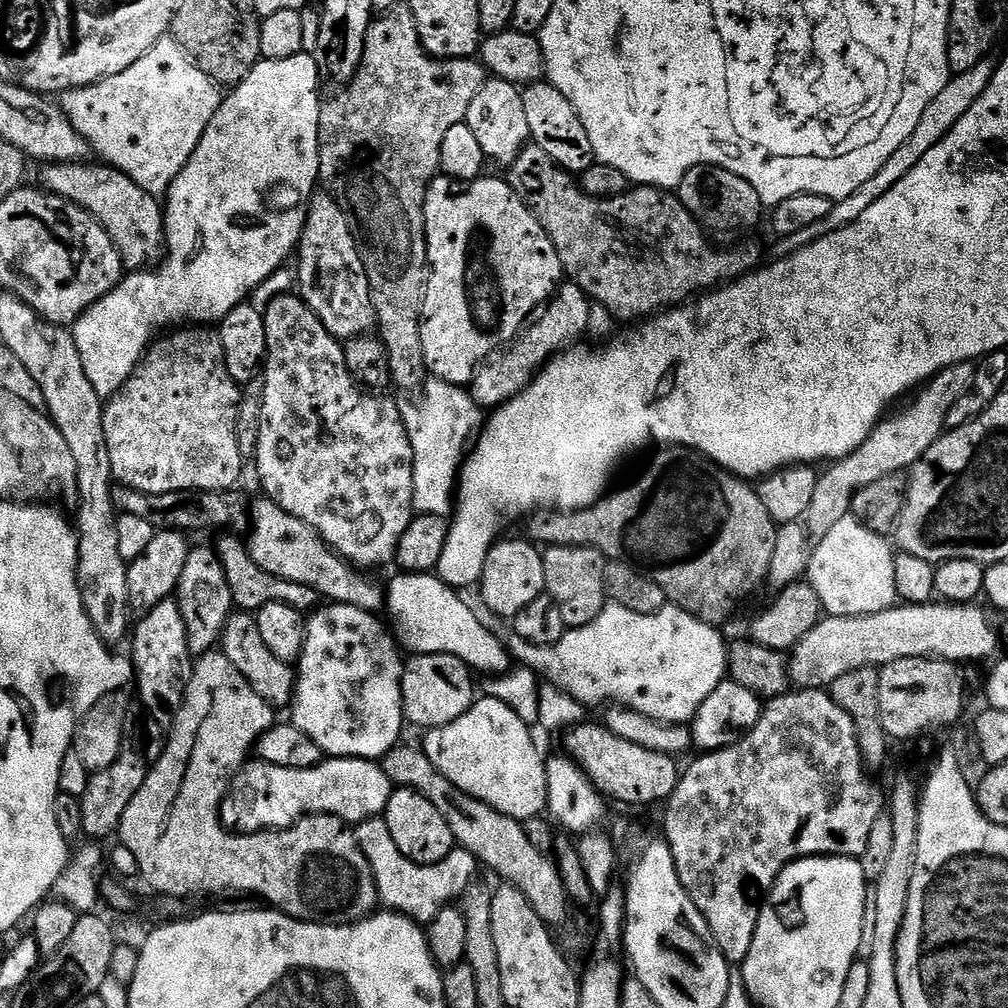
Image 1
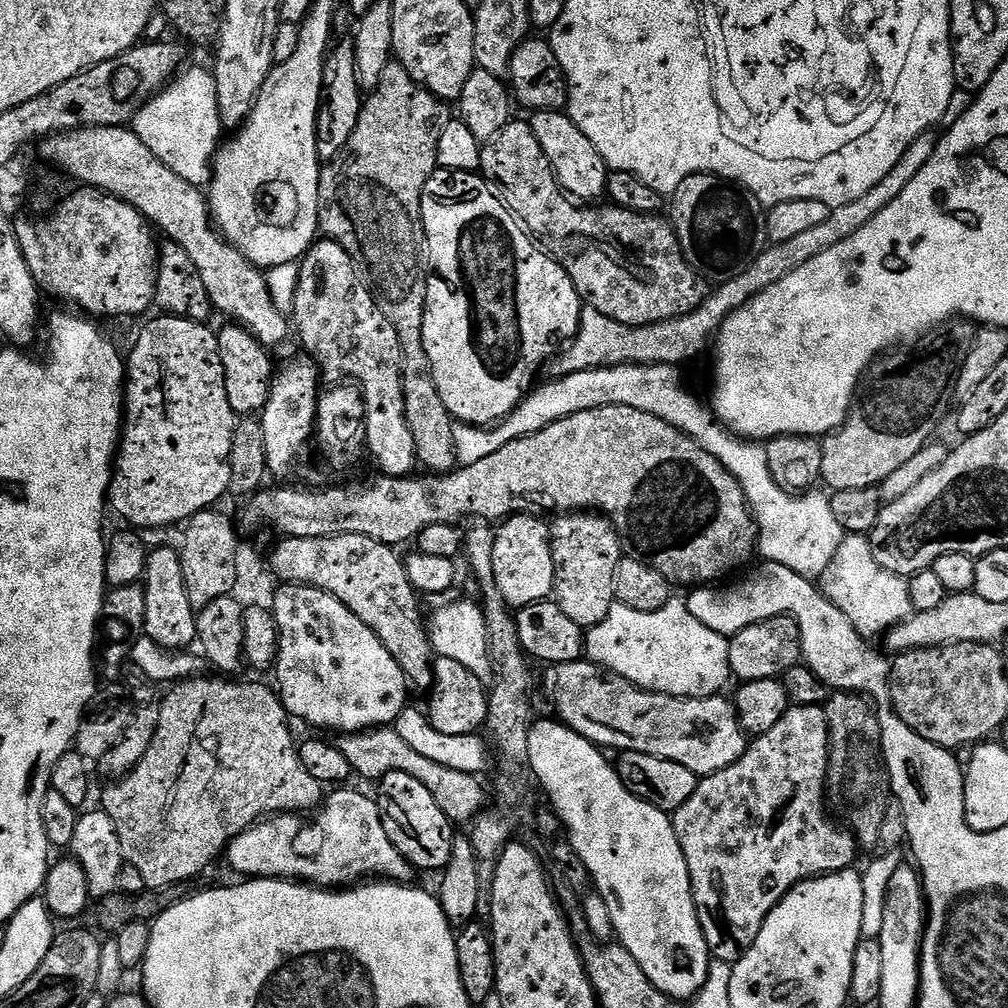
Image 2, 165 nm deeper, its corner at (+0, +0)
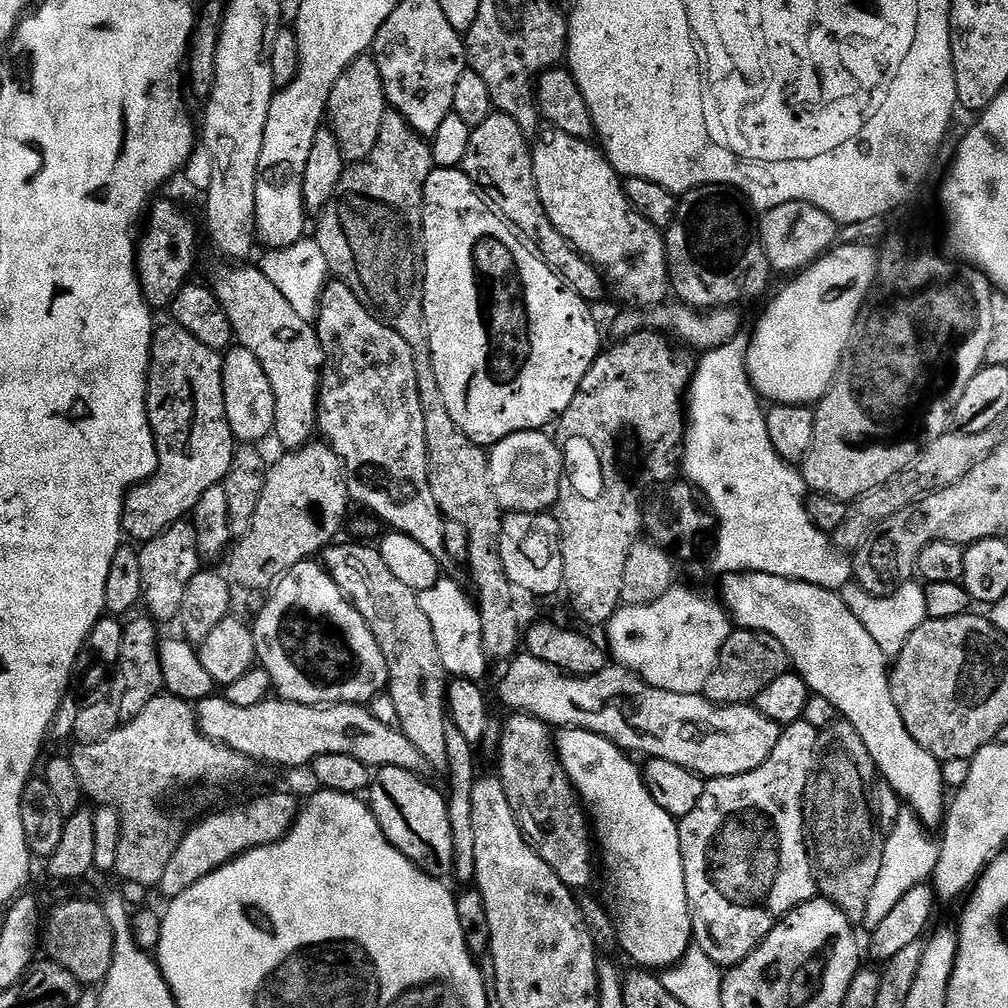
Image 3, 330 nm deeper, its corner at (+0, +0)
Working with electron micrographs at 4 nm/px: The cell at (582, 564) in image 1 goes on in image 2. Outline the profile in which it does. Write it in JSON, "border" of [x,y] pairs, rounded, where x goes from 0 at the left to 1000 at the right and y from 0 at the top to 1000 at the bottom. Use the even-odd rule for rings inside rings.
{"border":[[[572,506],[556,510],[547,517],[550,550],[550,597],[562,613],[580,625],[593,621],[612,598],[609,565],[617,555],[615,532],[607,517],[598,510],[580,510]]]}

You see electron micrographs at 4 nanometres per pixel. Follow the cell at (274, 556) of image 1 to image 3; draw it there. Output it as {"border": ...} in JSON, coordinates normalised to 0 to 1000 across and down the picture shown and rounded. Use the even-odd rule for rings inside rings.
{"border":[[[349,538],[353,540],[330,539],[321,545],[319,559],[325,564],[327,573],[339,585],[339,589],[359,609],[363,621],[367,621],[367,629],[371,629],[371,637],[375,637],[375,645],[379,647],[381,661],[383,664],[383,679],[385,684],[383,689],[391,698],[396,724],[407,732],[411,744],[419,748],[422,759],[439,763],[443,759],[442,752],[442,668],[437,659],[435,643],[432,640],[431,627],[428,619],[416,603],[414,588],[408,587],[387,565],[383,558],[379,558],[376,547],[372,543],[364,544],[364,539]]]}

